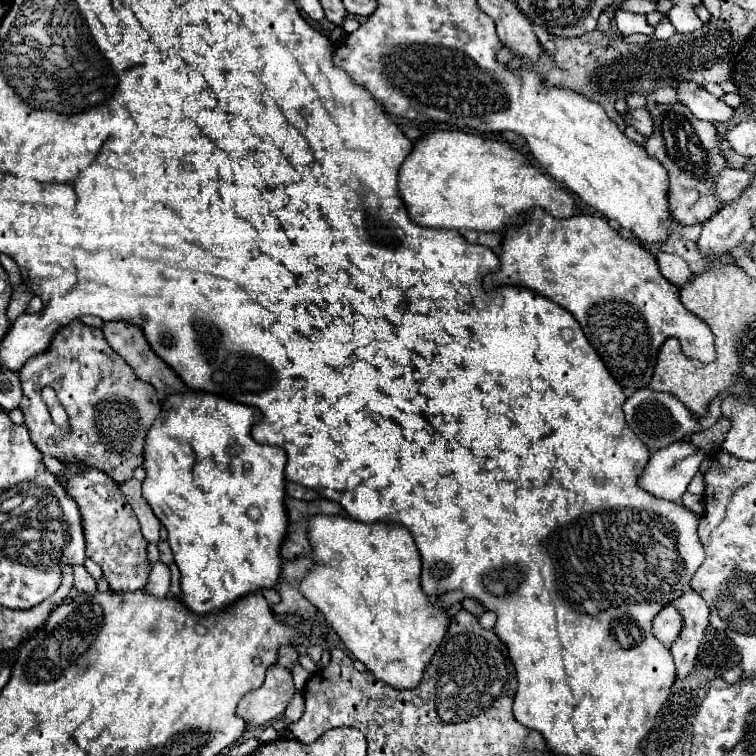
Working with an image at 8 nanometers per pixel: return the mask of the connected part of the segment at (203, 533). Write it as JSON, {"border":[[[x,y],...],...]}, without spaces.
{"border":[[[188,391],[188,393],[170,395],[162,403],[162,409],[156,423],[148,431],[148,445],[146,445],[146,451],[144,451],[146,453],[144,455],[146,457],[144,459],[144,469],[146,469],[148,477],[142,483],[142,493],[144,493],[144,499],[150,503],[154,515],[160,519],[160,523],[168,531],[168,543],[170,543],[172,553],[174,553],[174,563],[180,569],[182,601],[196,615],[206,615],[206,613],[212,613],[216,609],[224,609],[224,607],[236,603],[240,597],[244,597],[244,595],[248,595],[252,591],[274,589],[278,585],[278,581],[280,581],[280,573],[282,573],[280,545],[284,543],[284,537],[286,537],[286,531],[288,531],[288,513],[286,513],[286,507],[284,507],[286,451],[276,447],[276,445],[260,445],[250,437],[250,429],[258,419],[260,419],[260,413],[258,413],[256,407],[226,401],[226,399],[210,395],[210,393],[192,393],[192,391]]]}

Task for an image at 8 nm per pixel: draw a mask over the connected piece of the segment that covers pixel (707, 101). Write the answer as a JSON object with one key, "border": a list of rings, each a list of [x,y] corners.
{"border":[[[692,81],[676,85],[676,91],[678,91],[678,101],[686,105],[698,119],[710,123],[726,123],[734,117],[732,107],[728,107],[724,101],[710,95],[706,89],[692,85]]]}

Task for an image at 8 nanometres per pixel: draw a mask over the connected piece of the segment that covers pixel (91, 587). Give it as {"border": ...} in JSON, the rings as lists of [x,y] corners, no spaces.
{"border":[[[84,565],[74,567],[74,587],[78,591],[84,591],[84,593],[94,593],[96,591],[96,581],[88,575]]]}

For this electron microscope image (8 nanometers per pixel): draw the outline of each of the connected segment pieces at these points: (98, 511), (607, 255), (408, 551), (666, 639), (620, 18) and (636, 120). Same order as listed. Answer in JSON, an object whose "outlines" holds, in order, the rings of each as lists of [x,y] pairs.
{"outlines":[[[[66,465],[66,481],[60,483],[80,507],[84,519],[86,555],[102,567],[110,589],[116,593],[144,589],[150,575],[150,563],[146,563],[148,543],[142,537],[138,519],[120,487],[106,473],[98,469],[80,469],[78,465]]],[[[542,207],[532,209],[530,217],[522,225],[510,227],[506,231],[502,241],[500,271],[490,273],[484,279],[486,291],[492,291],[500,285],[534,289],[534,293],[544,293],[546,299],[570,311],[580,323],[590,345],[606,363],[610,375],[626,391],[650,387],[658,351],[668,337],[676,337],[680,341],[682,353],[688,359],[698,359],[702,363],[712,363],[716,359],[712,331],[708,325],[704,325],[704,321],[688,315],[688,309],[684,309],[678,297],[678,289],[660,273],[654,255],[648,253],[642,245],[620,237],[620,233],[614,231],[602,217],[574,215],[570,219],[556,219]]],[[[316,515],[310,521],[310,543],[314,549],[314,567],[300,583],[304,597],[324,613],[336,635],[348,651],[362,661],[382,683],[402,691],[420,685],[426,667],[430,665],[438,645],[442,643],[450,617],[436,597],[428,597],[420,585],[420,553],[402,525],[360,523],[350,517]]],[[[666,605],[652,623],[652,633],[654,637],[658,637],[666,647],[672,645],[672,641],[676,639],[676,633],[680,633],[680,613],[676,613],[676,609],[672,605]]],[[[616,9],[614,19],[616,19],[616,25],[623,36],[630,36],[635,33],[653,36],[654,29],[646,23],[644,13],[632,13],[632,11],[624,11],[624,9]]],[[[646,107],[636,109],[636,111],[632,111],[632,113],[628,111],[628,113],[626,113],[626,121],[632,123],[634,129],[636,129],[638,133],[642,133],[644,137],[650,137],[652,131],[654,131],[654,123],[652,123],[652,117],[650,117],[650,113],[648,113]]]]}

